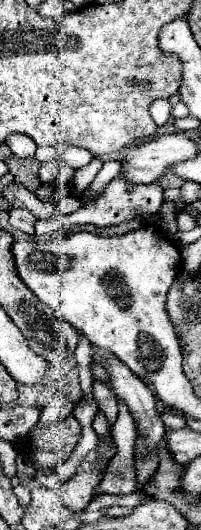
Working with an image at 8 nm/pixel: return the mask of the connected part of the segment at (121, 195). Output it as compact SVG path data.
M120 174L118 178L114 178L104 194L100 196L100 200L96 200L96 204L90 204L90 206L82 206L78 208L76 212L72 212L68 216L68 222L66 224L96 224L96 226L114 226L114 224L120 224L120 222L126 222L130 220L134 214L142 212L144 218L150 216L150 214L156 214L162 206L162 188L158 184L132 184L132 182L126 182L124 176Z

